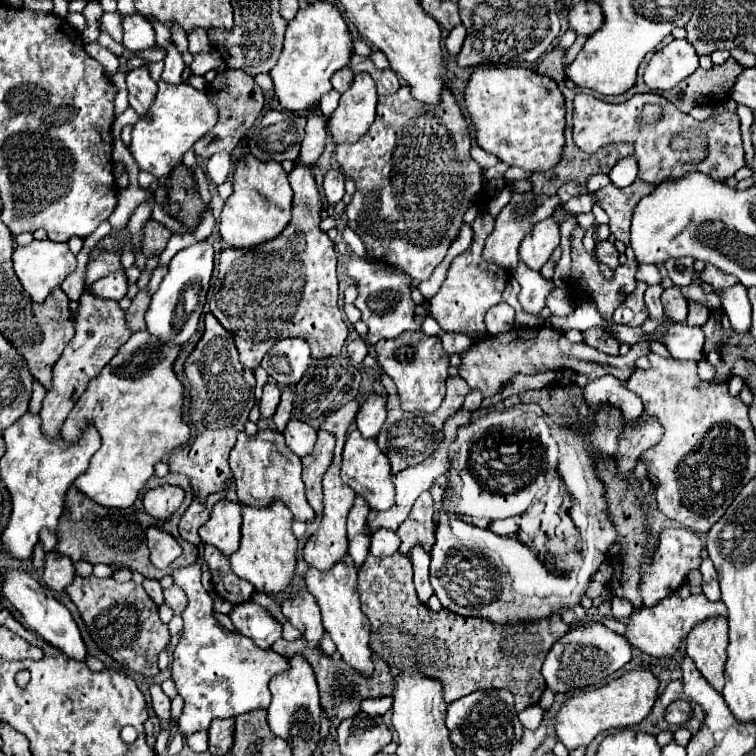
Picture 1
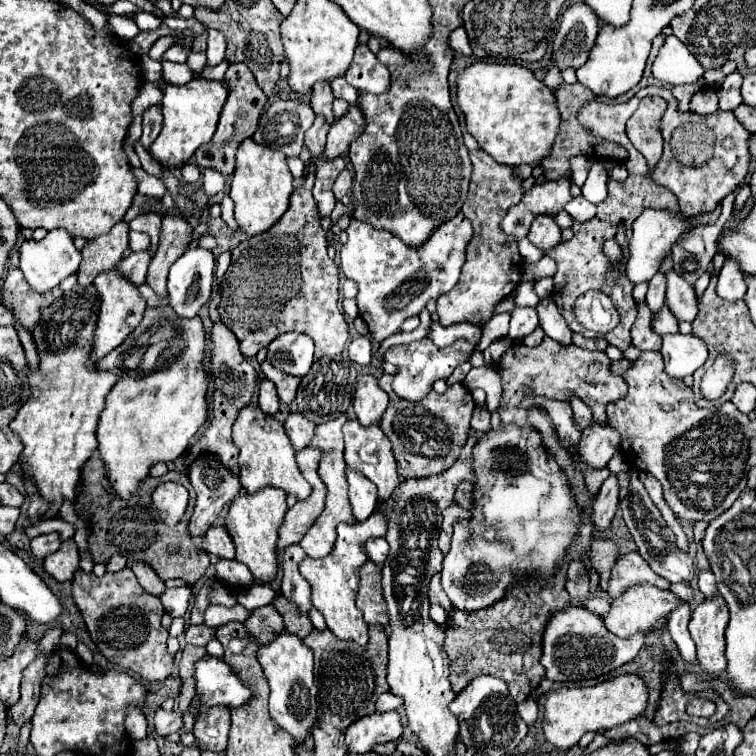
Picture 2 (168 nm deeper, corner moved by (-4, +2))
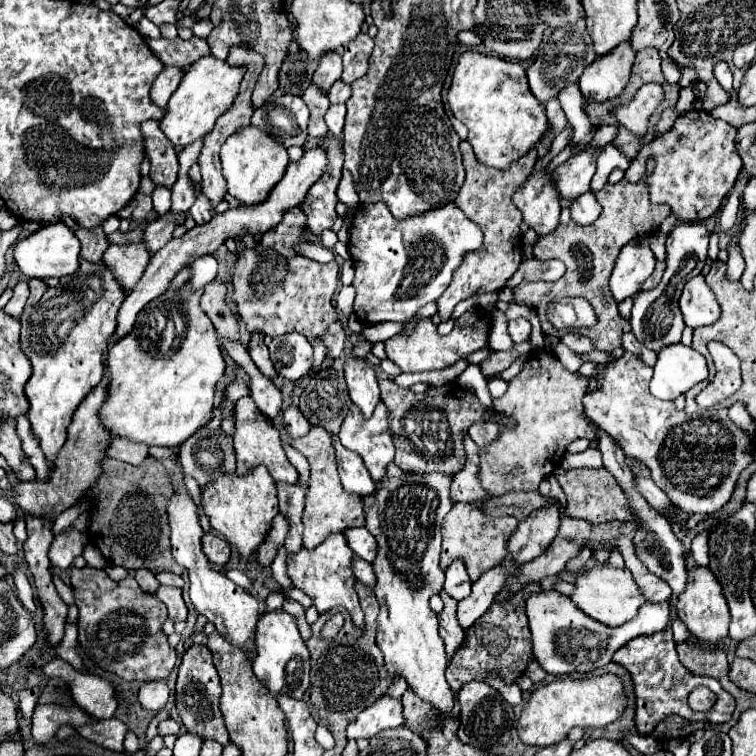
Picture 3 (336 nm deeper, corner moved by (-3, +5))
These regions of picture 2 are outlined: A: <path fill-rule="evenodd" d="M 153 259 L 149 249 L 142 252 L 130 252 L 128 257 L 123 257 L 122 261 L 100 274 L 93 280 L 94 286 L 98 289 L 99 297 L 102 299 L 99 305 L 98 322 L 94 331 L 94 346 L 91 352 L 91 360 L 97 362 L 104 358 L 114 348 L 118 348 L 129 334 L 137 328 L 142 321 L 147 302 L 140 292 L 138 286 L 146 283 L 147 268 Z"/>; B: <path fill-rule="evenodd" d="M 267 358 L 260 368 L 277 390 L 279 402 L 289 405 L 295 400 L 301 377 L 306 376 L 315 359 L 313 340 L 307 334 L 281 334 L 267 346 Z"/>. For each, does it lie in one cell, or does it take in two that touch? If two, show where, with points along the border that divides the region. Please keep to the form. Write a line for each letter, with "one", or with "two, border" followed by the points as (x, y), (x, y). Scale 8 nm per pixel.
A: two, border (117, 266), (117, 270), (122, 275), (135, 285), (138, 285)
B: two, border (266, 361), (269, 361), (278, 369), (300, 377)

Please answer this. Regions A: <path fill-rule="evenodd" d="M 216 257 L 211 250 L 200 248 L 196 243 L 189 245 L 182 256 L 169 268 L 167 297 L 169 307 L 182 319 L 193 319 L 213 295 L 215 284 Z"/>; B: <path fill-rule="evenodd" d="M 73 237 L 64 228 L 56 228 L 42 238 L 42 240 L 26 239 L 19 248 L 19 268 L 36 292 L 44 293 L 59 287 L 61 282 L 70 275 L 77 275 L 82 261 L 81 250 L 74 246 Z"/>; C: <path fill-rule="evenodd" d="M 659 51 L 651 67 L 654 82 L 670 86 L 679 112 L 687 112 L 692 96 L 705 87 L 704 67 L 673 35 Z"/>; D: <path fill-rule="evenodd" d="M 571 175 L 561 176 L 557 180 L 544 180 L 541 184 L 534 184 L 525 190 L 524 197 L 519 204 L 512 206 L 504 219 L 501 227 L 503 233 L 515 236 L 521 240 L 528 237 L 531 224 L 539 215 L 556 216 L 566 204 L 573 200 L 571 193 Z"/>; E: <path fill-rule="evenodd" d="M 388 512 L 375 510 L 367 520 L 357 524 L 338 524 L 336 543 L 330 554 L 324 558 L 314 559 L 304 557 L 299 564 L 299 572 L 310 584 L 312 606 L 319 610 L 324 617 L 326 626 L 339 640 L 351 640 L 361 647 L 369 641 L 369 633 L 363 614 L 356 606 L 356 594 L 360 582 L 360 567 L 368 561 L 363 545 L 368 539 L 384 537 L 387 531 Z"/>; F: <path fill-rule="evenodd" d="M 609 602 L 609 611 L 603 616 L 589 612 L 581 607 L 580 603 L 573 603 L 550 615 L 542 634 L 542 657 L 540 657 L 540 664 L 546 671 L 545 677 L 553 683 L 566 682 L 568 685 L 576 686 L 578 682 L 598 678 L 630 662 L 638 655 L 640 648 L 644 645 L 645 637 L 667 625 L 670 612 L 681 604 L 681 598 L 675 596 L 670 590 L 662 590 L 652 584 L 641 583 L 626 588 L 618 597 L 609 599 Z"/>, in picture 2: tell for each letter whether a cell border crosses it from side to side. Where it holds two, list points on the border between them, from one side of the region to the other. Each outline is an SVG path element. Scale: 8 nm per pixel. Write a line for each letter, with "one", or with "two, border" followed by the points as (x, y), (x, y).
A: one
B: one
C: two, border (702, 79), (695, 80), (692, 83), (675, 84), (670, 87)
D: one
E: one
F: two, border (601, 616), (603, 624), (619, 637), (627, 638), (637, 633), (642, 633), (645, 636)

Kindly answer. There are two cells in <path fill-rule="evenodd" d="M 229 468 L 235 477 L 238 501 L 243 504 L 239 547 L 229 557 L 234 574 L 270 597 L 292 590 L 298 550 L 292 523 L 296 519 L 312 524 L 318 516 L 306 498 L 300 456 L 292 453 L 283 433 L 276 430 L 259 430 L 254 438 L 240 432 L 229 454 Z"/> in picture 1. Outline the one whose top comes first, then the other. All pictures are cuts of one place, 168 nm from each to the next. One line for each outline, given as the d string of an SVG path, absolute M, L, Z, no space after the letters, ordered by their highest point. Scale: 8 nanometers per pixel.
M273 429L259 430L254 438L250 438L245 432L240 432L229 454L229 468L235 477L238 501L243 506L262 508L279 501L290 509L298 522L312 524L317 519L318 515L306 498L301 476L302 460L288 448L283 433Z
M279 501L262 508L243 506L242 517L239 547L229 557L234 574L251 582L255 591L269 594L270 597L285 590L292 590L298 541L292 532L294 515L290 509Z

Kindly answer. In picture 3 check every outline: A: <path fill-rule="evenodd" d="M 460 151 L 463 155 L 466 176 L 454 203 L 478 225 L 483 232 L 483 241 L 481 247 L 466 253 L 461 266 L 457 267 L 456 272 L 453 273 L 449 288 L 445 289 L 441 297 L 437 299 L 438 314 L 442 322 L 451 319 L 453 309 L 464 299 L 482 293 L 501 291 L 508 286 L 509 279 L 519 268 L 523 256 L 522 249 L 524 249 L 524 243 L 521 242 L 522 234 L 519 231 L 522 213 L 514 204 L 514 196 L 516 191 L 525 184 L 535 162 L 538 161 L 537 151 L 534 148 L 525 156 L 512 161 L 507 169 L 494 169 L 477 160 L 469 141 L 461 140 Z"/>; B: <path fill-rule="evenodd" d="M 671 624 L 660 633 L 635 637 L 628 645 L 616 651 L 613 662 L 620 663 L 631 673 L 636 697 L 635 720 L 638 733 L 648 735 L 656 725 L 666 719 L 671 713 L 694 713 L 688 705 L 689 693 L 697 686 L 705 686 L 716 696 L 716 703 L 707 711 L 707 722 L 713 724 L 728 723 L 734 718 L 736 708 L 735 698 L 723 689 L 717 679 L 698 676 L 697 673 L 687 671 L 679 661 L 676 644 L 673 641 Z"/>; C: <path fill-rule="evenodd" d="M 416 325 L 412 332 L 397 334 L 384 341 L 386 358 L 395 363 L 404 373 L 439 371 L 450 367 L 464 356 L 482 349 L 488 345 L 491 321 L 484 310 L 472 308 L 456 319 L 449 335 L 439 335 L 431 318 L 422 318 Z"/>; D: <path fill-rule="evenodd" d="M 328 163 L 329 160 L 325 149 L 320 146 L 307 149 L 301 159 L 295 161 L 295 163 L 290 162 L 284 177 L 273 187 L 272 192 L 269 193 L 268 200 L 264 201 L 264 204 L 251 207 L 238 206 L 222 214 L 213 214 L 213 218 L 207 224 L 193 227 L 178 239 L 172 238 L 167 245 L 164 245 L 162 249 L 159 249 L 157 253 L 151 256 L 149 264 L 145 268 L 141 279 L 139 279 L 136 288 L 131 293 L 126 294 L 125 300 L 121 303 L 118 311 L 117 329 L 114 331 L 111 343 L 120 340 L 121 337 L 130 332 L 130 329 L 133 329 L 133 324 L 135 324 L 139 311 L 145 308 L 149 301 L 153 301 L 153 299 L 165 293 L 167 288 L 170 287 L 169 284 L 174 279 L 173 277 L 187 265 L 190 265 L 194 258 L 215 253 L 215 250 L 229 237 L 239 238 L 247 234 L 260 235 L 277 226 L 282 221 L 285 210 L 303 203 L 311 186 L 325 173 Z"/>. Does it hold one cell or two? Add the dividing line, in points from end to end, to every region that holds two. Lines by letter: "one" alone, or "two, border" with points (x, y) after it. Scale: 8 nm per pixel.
A: one
B: one
C: one
D: one

